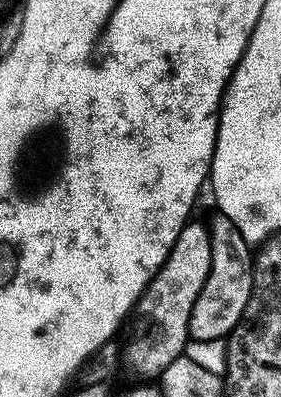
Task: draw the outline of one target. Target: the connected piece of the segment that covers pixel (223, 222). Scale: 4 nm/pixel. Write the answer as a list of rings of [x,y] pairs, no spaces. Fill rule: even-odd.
[[[217,213],[214,216],[211,219],[211,273],[195,301],[195,309],[191,309],[189,322],[190,340],[198,339],[201,343],[209,343],[212,339],[224,340],[230,335],[243,317],[247,301],[253,296],[255,255],[251,245],[226,215]]]

